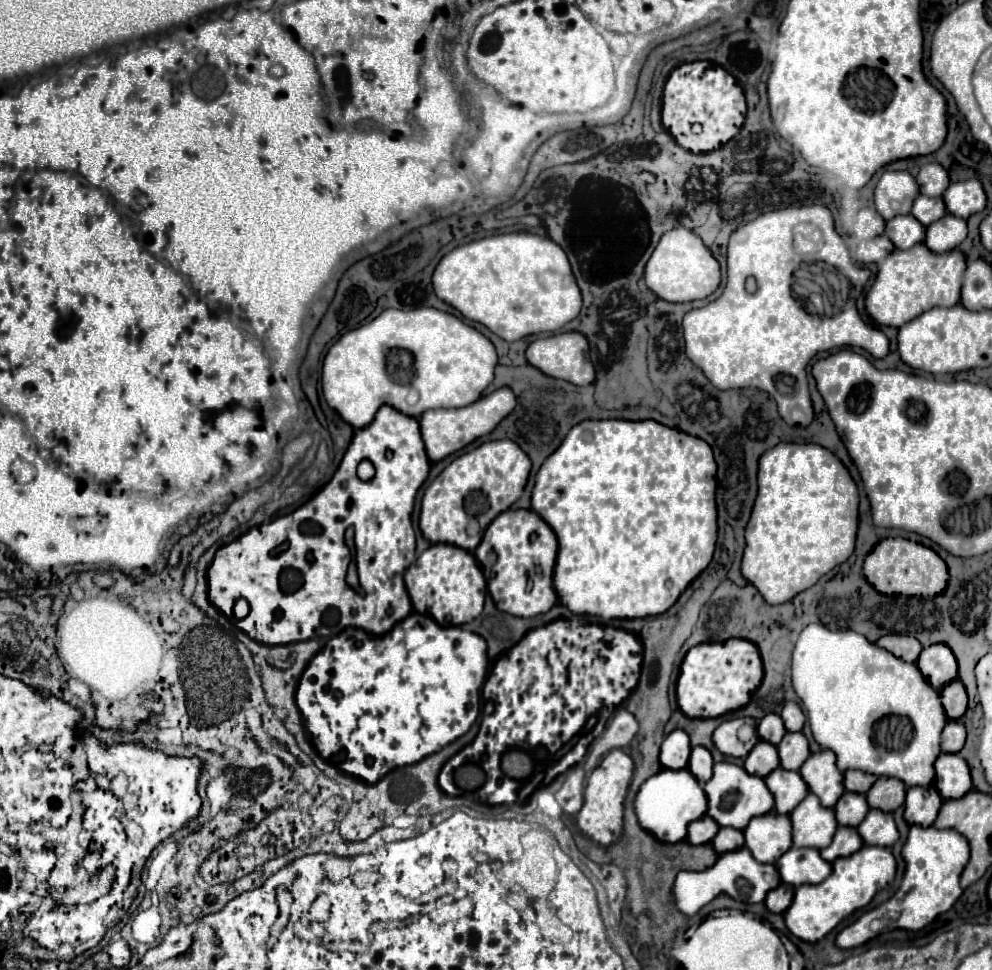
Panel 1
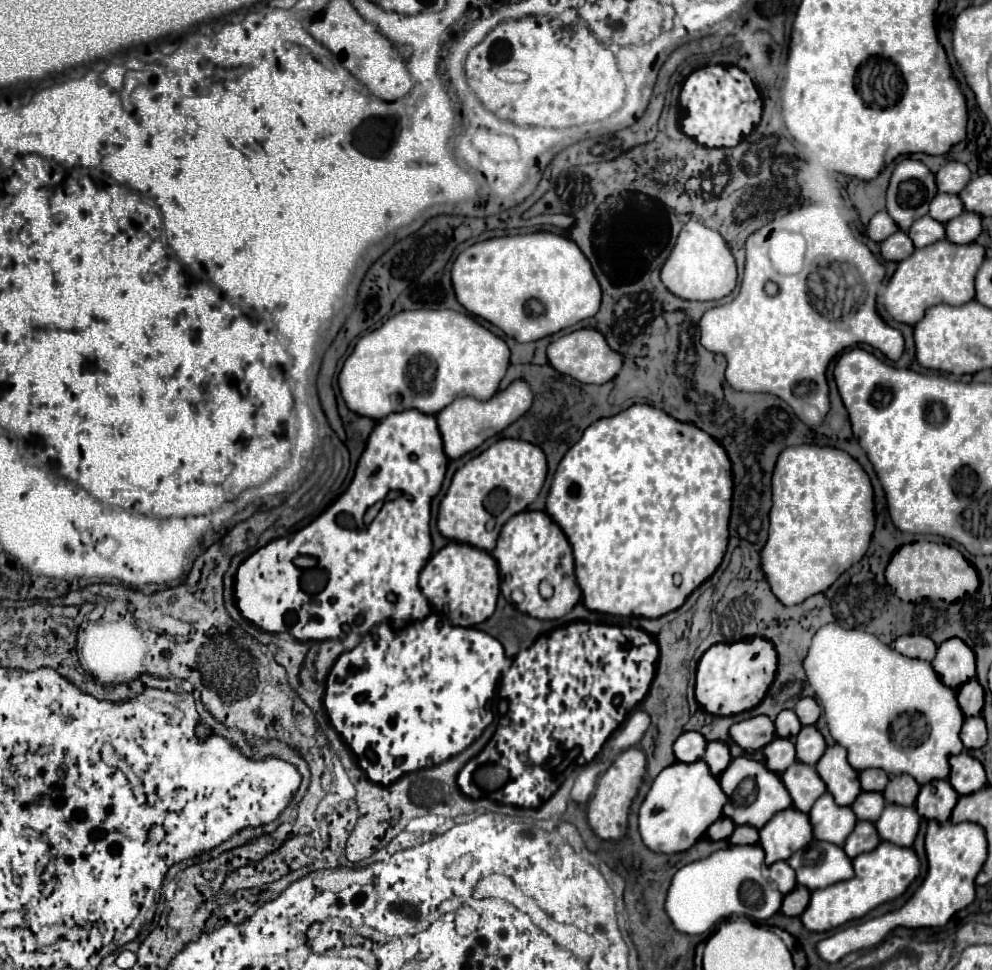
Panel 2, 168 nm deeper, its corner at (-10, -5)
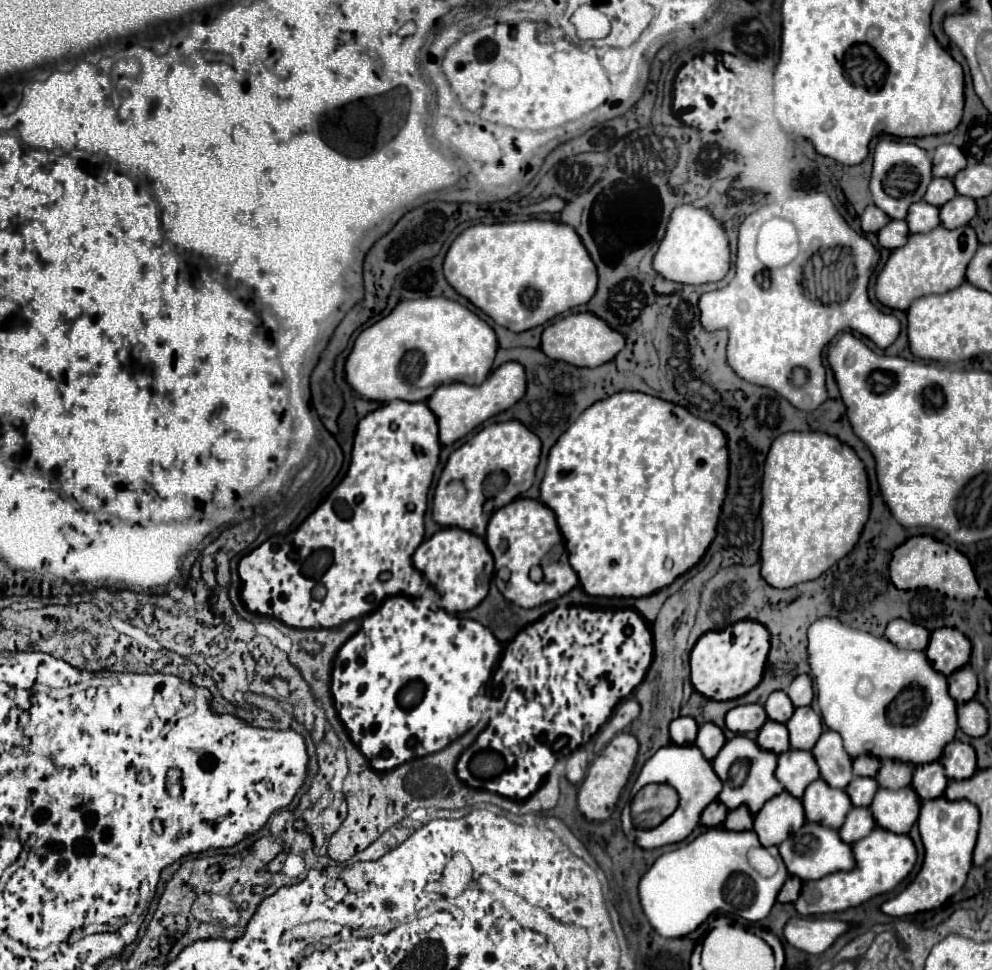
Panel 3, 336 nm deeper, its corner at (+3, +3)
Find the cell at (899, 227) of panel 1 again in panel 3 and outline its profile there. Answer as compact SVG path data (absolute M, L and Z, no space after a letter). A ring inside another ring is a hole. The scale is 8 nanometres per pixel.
M925 201L913 203L909 207L905 221L907 221L911 233L929 233L931 229L935 229L941 223L939 221L939 209L925 203Z

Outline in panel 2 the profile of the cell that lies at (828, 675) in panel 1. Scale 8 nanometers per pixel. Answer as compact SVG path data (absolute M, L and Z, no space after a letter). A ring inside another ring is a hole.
M828 623L812 637L808 657L804 659L804 669L824 709L830 735L836 743L848 749L848 761L854 765L854 769L864 771L876 767L888 775L906 773L912 775L920 785L948 777L950 755L958 755L964 749L960 739L964 715L958 707L954 689L940 681L932 663L904 657L866 631L844 629L836 623Z

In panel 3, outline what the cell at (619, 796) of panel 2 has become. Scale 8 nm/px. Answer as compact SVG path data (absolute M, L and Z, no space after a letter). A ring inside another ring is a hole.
M619 733L611 739L611 743L603 749L603 753L593 761L589 767L583 783L579 785L579 811L589 821L605 821L613 813L613 807L621 795L621 789L625 787L631 769L635 765L635 757L639 751L639 743L631 733Z

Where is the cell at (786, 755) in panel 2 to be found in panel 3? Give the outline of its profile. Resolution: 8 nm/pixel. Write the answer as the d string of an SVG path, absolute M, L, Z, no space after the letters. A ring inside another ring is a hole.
M767 721L761 729L759 729L759 737L757 743L761 745L761 749L771 751L771 753L783 753L789 749L789 735L785 729L785 723L777 723L777 721Z

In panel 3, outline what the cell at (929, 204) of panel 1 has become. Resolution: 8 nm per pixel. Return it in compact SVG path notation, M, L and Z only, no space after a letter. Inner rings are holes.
M933 179L923 199L929 205L941 207L941 205L945 205L945 201L951 201L955 195L957 195L957 191L955 191L951 179Z

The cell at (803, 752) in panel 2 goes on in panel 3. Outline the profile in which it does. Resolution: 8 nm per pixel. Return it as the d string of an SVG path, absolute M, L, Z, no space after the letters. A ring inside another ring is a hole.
M797 707L793 717L787 721L789 741L793 749L809 751L823 733L821 717L811 707Z

